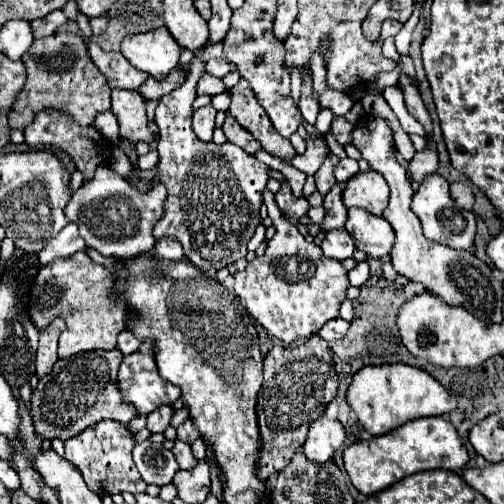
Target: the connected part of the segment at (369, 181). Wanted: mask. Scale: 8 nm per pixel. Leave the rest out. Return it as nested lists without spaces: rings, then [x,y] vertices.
[[[375,170],[361,172],[345,184],[343,202],[347,208],[363,208],[375,216],[381,216],[389,204],[389,186]]]

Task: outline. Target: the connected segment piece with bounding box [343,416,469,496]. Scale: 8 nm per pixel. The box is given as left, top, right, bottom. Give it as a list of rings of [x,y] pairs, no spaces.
[[[431,416],[431,418],[417,418],[413,422],[407,422],[405,426],[393,430],[393,434],[375,436],[371,440],[359,440],[343,452],[343,460],[353,486],[361,494],[373,496],[393,486],[395,482],[403,480],[405,476],[423,470],[437,470],[437,468],[453,470],[453,472],[461,470],[467,466],[469,454],[463,448],[453,424],[449,420],[443,420],[441,416]]]

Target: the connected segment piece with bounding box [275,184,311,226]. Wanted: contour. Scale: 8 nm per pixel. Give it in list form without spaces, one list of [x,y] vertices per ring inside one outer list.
[[[283,184],[283,186],[281,186],[281,190],[275,194],[275,202],[277,202],[281,214],[283,214],[291,224],[295,224],[295,226],[301,224],[303,218],[307,218],[307,212],[309,212],[309,208],[311,208],[305,196],[301,196],[301,198],[293,196],[289,184]]]

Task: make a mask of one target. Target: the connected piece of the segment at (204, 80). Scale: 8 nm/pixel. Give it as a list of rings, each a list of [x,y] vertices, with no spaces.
[[[207,72],[197,82],[197,94],[211,94],[211,96],[215,96],[215,94],[221,94],[223,90],[225,90],[223,80],[217,78],[217,76],[211,76]]]

